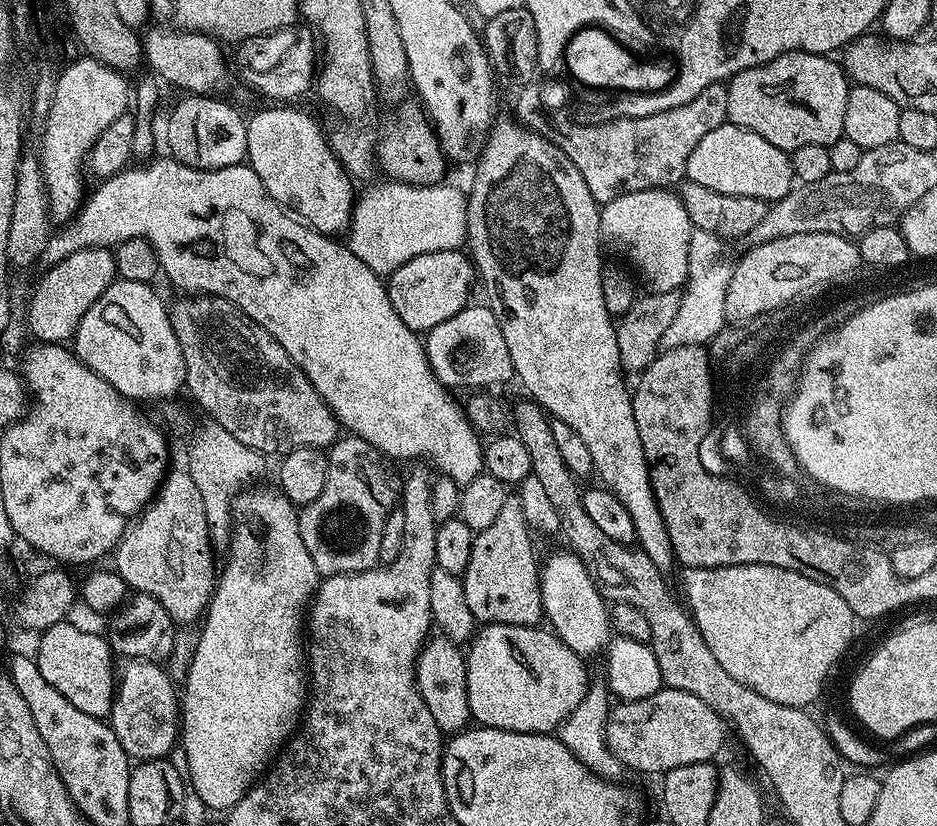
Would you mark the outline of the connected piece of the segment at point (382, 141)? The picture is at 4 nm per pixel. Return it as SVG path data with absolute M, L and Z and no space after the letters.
M401 103L392 124L383 125L376 142L376 164L385 172L385 177L393 181L416 185L432 185L445 179L446 157L440 149L440 140L435 127L428 119L428 113L419 103Z

